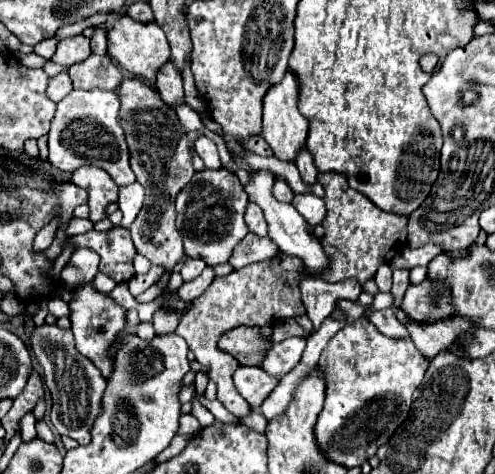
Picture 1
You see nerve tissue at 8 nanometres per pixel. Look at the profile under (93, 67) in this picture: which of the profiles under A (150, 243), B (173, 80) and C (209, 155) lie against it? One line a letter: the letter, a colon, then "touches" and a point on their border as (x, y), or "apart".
A: touches (120, 83)
B: apart
C: apart

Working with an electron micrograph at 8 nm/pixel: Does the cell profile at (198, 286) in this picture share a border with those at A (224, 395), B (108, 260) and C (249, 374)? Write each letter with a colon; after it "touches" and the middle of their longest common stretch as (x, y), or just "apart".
A: touches (204, 290)
B: apart
C: apart

